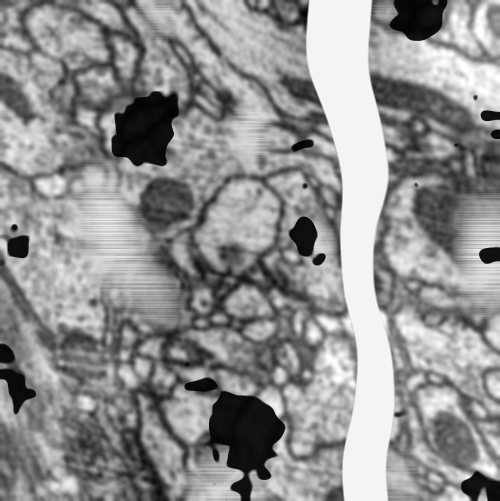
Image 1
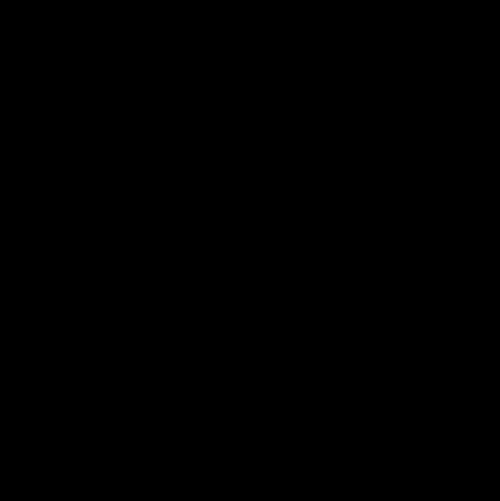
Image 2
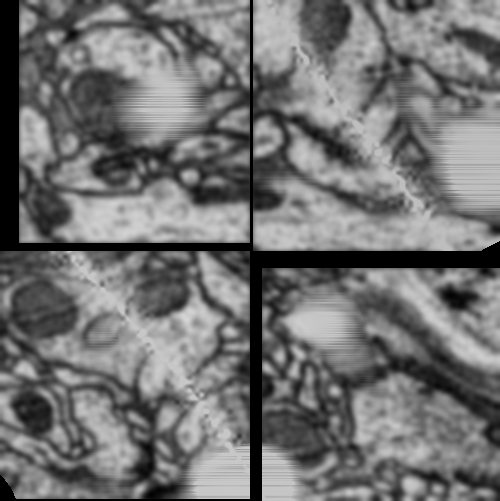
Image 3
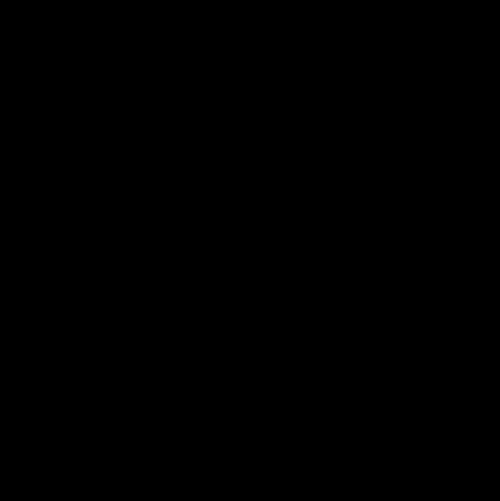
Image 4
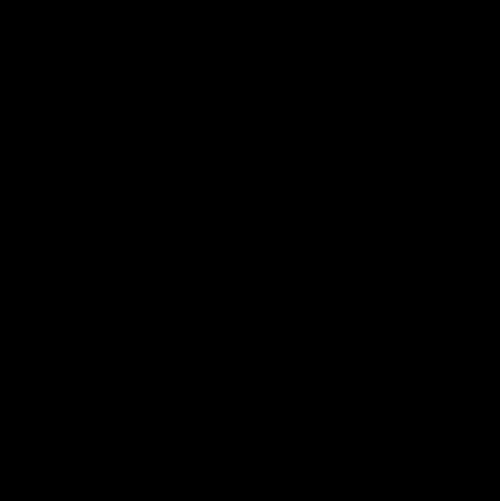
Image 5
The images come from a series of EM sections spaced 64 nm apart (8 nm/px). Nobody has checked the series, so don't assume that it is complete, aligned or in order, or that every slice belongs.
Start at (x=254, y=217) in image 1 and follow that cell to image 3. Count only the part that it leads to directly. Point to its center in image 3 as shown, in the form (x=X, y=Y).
(x=264, y=39)

